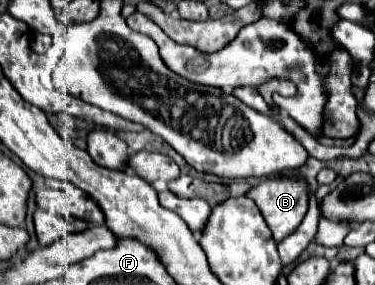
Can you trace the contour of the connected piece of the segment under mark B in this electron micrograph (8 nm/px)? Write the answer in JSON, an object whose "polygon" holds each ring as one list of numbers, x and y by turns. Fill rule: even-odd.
{"polygon":[[266,178,246,196,260,208,276,242,296,232,308,210,308,190,302,180]]}

